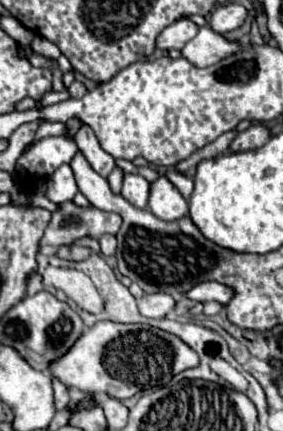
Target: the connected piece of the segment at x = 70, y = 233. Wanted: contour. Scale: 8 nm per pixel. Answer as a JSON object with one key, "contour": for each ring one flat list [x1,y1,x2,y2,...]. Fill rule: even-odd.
{"contour":[[64,201,52,213,50,225,44,231,42,245,72,245,76,239,92,237,100,239,104,233,118,233,122,217,118,213,104,213,92,205,80,207,72,201]]}

